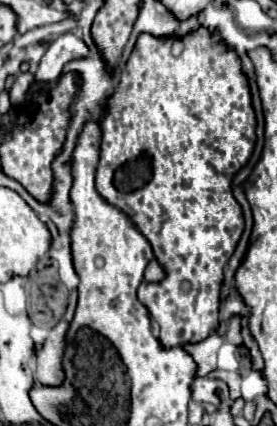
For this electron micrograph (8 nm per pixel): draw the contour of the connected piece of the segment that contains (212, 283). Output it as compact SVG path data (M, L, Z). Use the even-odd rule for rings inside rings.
M199 27L193 35L189 35L185 41L185 51L179 57L171 55L171 39L157 39L149 33L139 35L135 49L121 71L121 79L115 85L113 93L107 97L107 111L103 111L103 117L99 119L101 127L101 159L97 165L97 175L95 175L95 187L99 195L111 203L113 207L121 209L133 223L135 227L145 235L145 239L151 243L153 253L157 261L165 267L167 277L161 283L142 282L137 290L137 297L151 313L151 317L159 323L161 327L161 345L163 347L175 347L183 343L197 343L203 341L211 331L219 327L219 293L221 293L221 281L223 281L223 267L227 265L229 257L233 255L241 233L243 233L243 213L239 203L231 195L231 179L233 175L247 163L247 159L253 153L255 147L255 113L251 107L251 93L245 75L241 73L241 61L233 51L225 49L219 45L219 37L211 35L205 27ZM189 281L189 291L181 289L181 283Z

